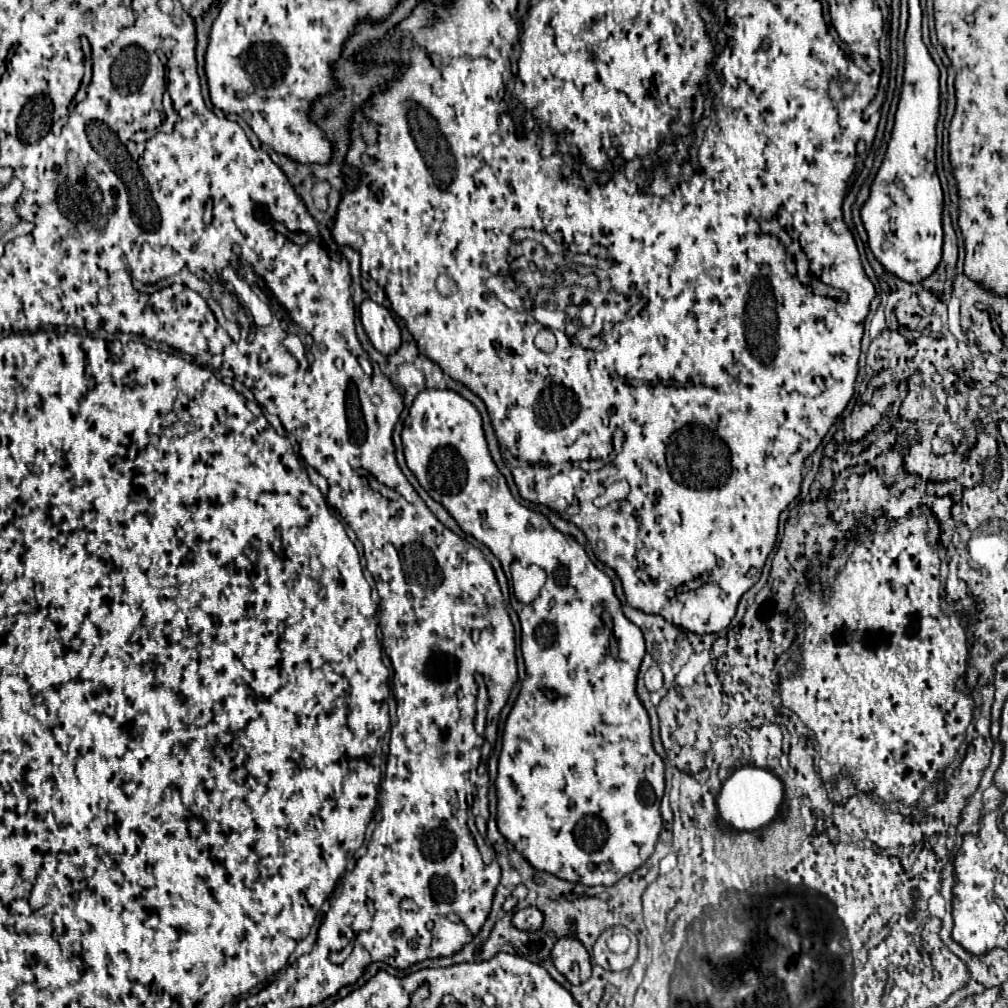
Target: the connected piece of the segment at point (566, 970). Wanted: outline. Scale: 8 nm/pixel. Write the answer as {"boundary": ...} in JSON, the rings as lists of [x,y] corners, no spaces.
{"boundary":[[[567,935],[556,942],[552,949],[552,961],[572,985],[590,977],[590,955],[574,935]]]}

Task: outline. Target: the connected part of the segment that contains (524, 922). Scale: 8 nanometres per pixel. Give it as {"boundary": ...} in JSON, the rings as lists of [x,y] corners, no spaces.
{"boundary":[[[526,907],[526,909],[518,909],[512,917],[512,925],[520,931],[536,931],[542,929],[544,923],[544,915],[536,909],[536,907]]]}

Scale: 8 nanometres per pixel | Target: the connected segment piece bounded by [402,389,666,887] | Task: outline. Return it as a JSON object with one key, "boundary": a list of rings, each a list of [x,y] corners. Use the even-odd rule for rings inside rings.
{"boundary":[[[424,389],[414,399],[414,403],[410,407],[410,415],[403,422],[402,443],[404,443],[404,455],[406,455],[408,469],[416,475],[418,483],[428,491],[428,495],[434,501],[438,501],[446,507],[446,511],[456,519],[456,523],[462,527],[462,531],[470,533],[476,541],[482,541],[500,559],[502,569],[506,571],[512,605],[517,611],[520,623],[522,623],[522,645],[520,645],[520,649],[522,649],[522,657],[524,657],[524,663],[526,663],[526,681],[522,683],[520,695],[518,695],[518,699],[516,699],[516,703],[514,703],[514,707],[512,707],[512,711],[506,719],[506,727],[504,727],[504,735],[502,735],[502,751],[500,751],[500,759],[498,759],[498,777],[496,777],[496,793],[498,793],[498,817],[496,819],[498,819],[498,829],[506,837],[506,841],[512,843],[514,849],[534,869],[540,869],[540,871],[552,873],[552,875],[556,875],[564,881],[582,883],[582,885],[588,885],[588,887],[614,885],[624,875],[636,871],[640,865],[646,863],[646,859],[654,851],[656,839],[662,831],[660,801],[662,801],[664,787],[666,787],[666,783],[664,783],[664,761],[652,747],[650,719],[648,719],[648,713],[646,713],[644,705],[640,703],[640,699],[636,695],[636,675],[638,675],[640,663],[642,663],[644,653],[646,653],[642,631],[640,631],[640,627],[636,627],[632,621],[628,621],[624,617],[622,605],[620,605],[620,601],[614,593],[610,577],[590,561],[584,547],[574,537],[564,535],[558,529],[554,529],[554,525],[542,513],[520,505],[512,497],[512,493],[506,485],[506,479],[500,475],[498,467],[494,465],[494,461],[490,457],[488,443],[486,443],[484,429],[482,429],[482,417],[480,417],[478,409],[468,399],[464,399],[462,395],[458,395],[456,391],[450,391],[450,389]],[[514,561],[518,561],[518,563],[522,561],[526,565],[530,565],[530,561],[542,561],[542,567],[546,569],[546,583],[540,589],[540,597],[536,601],[532,601],[530,605],[517,603],[513,595],[510,565]]]}

